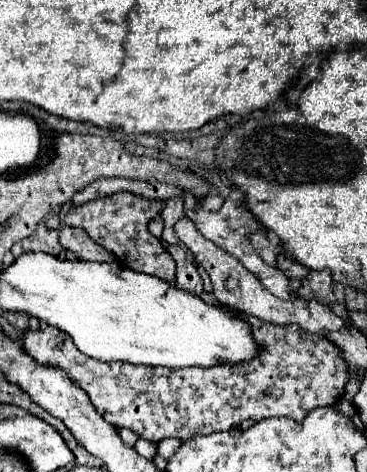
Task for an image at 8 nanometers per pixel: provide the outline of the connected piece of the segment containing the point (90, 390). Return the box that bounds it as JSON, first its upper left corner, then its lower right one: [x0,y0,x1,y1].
[22,315,348,443]

